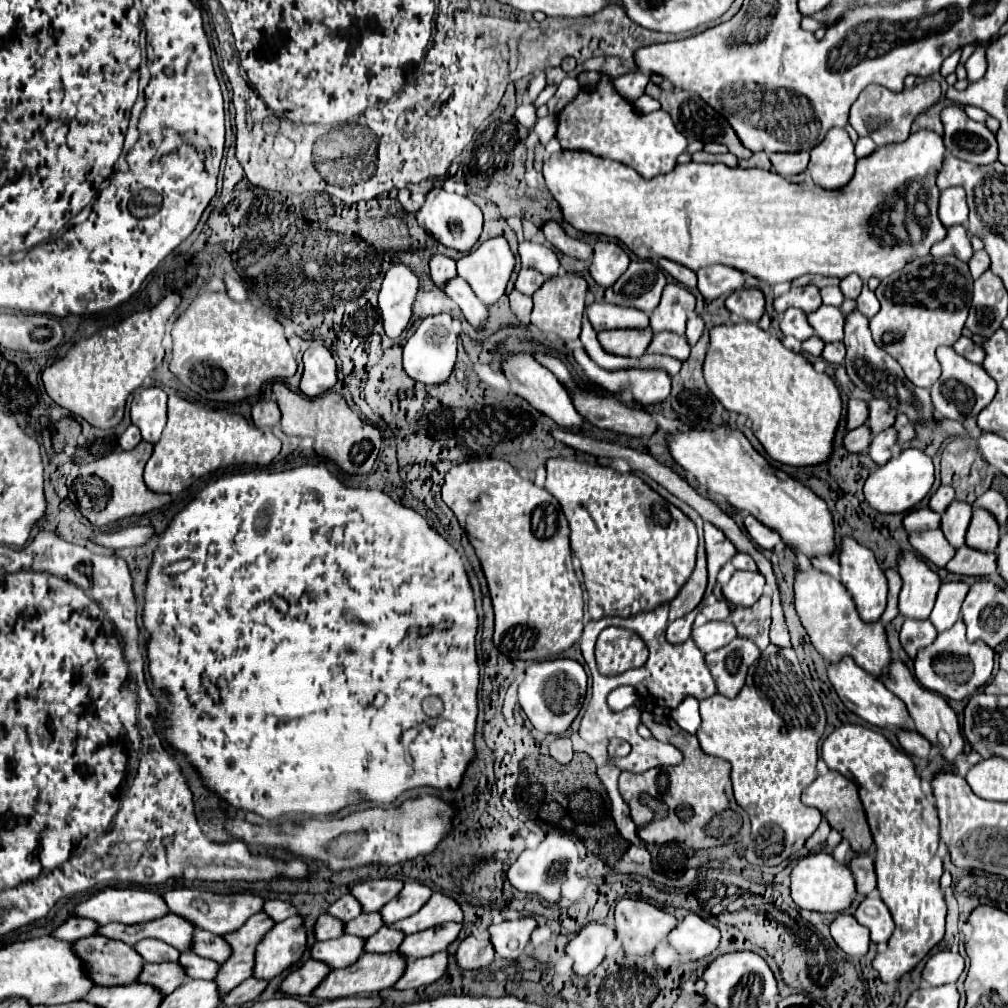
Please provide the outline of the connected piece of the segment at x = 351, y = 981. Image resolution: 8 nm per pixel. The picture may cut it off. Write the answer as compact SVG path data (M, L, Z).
M401 951L391 953L363 953L353 965L345 969L333 969L329 977L313 991L313 995L321 999L337 999L337 997L355 997L355 995L371 995L379 993L387 987L393 987L405 973L407 957Z

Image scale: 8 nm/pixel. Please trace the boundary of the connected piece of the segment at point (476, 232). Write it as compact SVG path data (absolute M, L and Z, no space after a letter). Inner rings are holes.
M435 187L427 193L427 197L425 197L423 205L419 207L419 211L415 213L415 217L417 217L417 223L429 235L433 235L445 247L451 247L457 251L469 251L477 243L477 239L481 235L481 227L483 227L481 209L469 197L463 197L457 193L447 193L441 187Z

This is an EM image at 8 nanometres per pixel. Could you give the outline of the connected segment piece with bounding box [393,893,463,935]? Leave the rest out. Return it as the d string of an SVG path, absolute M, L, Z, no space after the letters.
M433 893L433 897L425 903L423 909L419 909L413 917L407 917L405 921L395 923L393 927L403 929L407 935L411 935L449 921L457 921L457 923L463 921L461 905L453 897L447 897L443 893Z

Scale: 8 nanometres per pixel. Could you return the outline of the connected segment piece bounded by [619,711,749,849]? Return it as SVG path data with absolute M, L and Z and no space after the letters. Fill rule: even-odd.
M643 711L641 721L651 729L655 739L677 745L677 749L681 749L683 753L683 763L667 769L649 769L641 775L619 775L619 791L631 809L631 819L635 821L635 825L643 827L653 819L653 811L639 801L641 793L649 793L659 795L661 801L665 801L669 807L667 841L679 841L691 849L707 849L739 841L747 833L745 827L749 819L745 813L741 813L731 795L731 765L725 759L705 755L699 747L697 737L683 731L669 715L653 715L649 711Z

